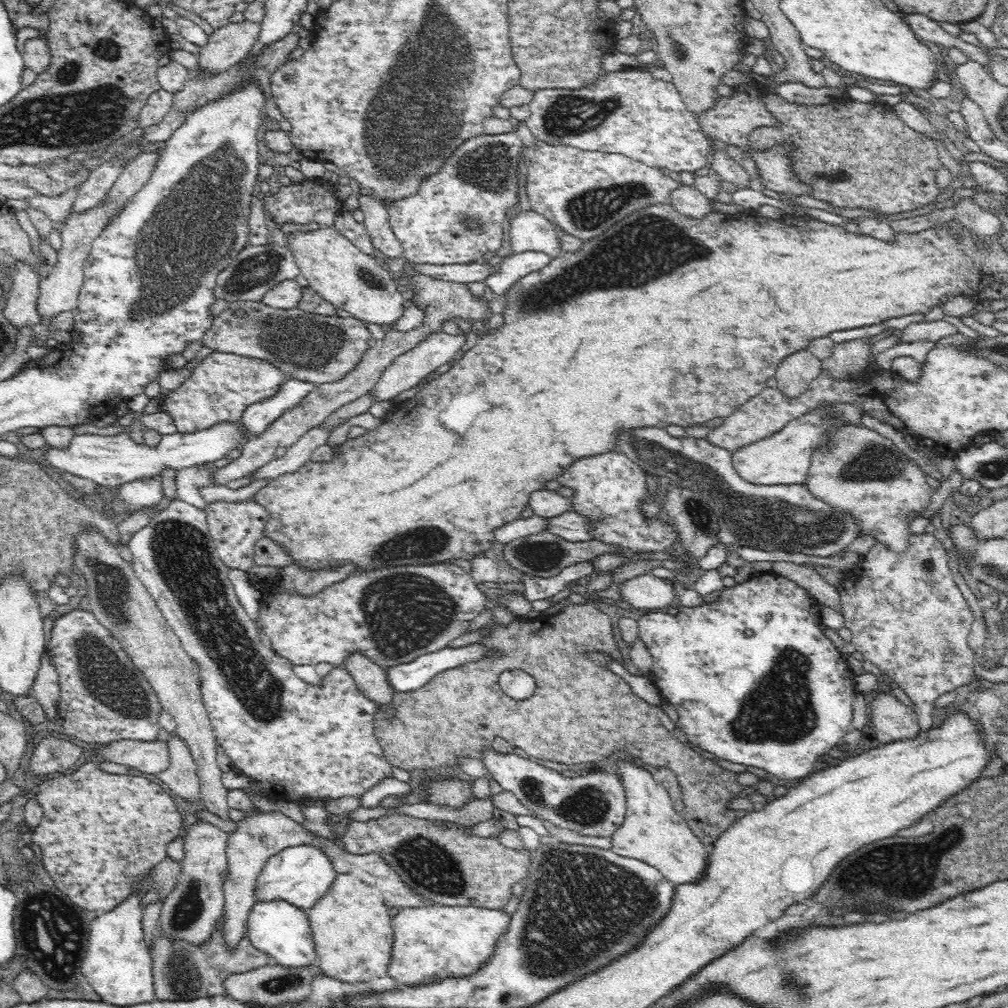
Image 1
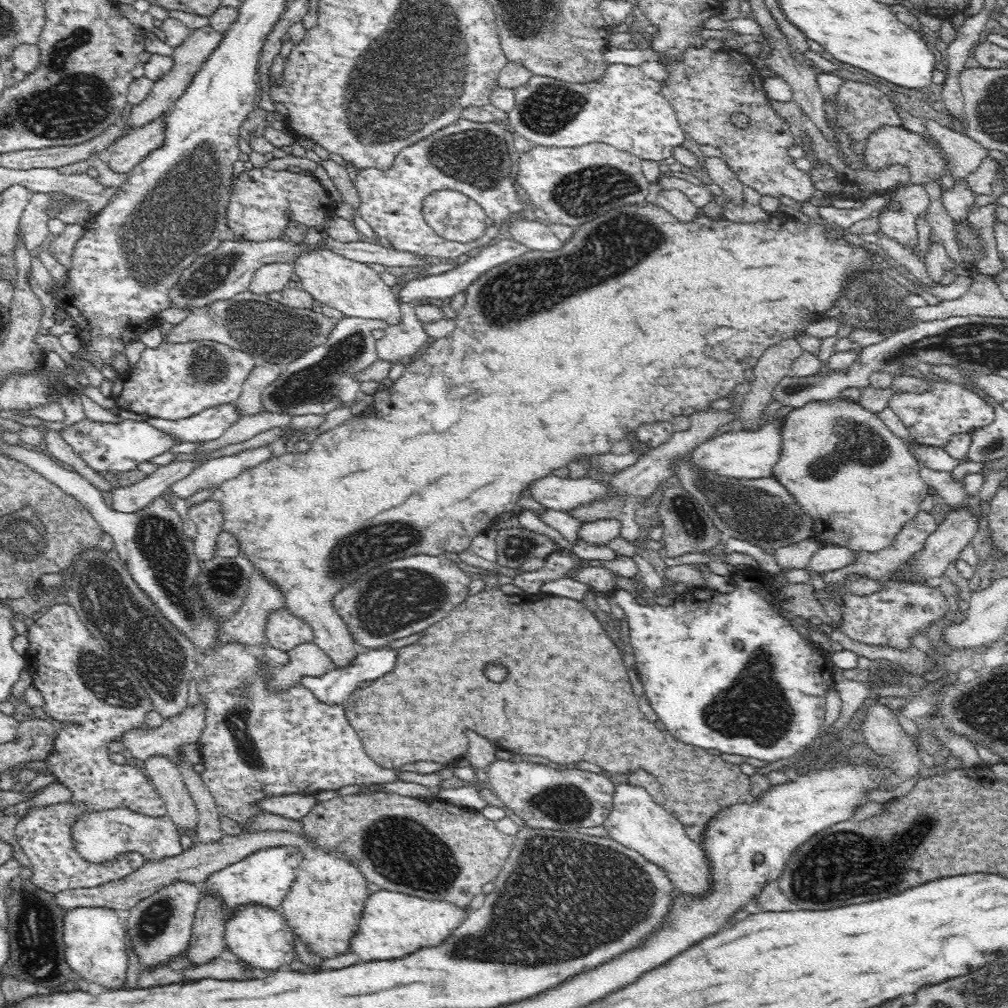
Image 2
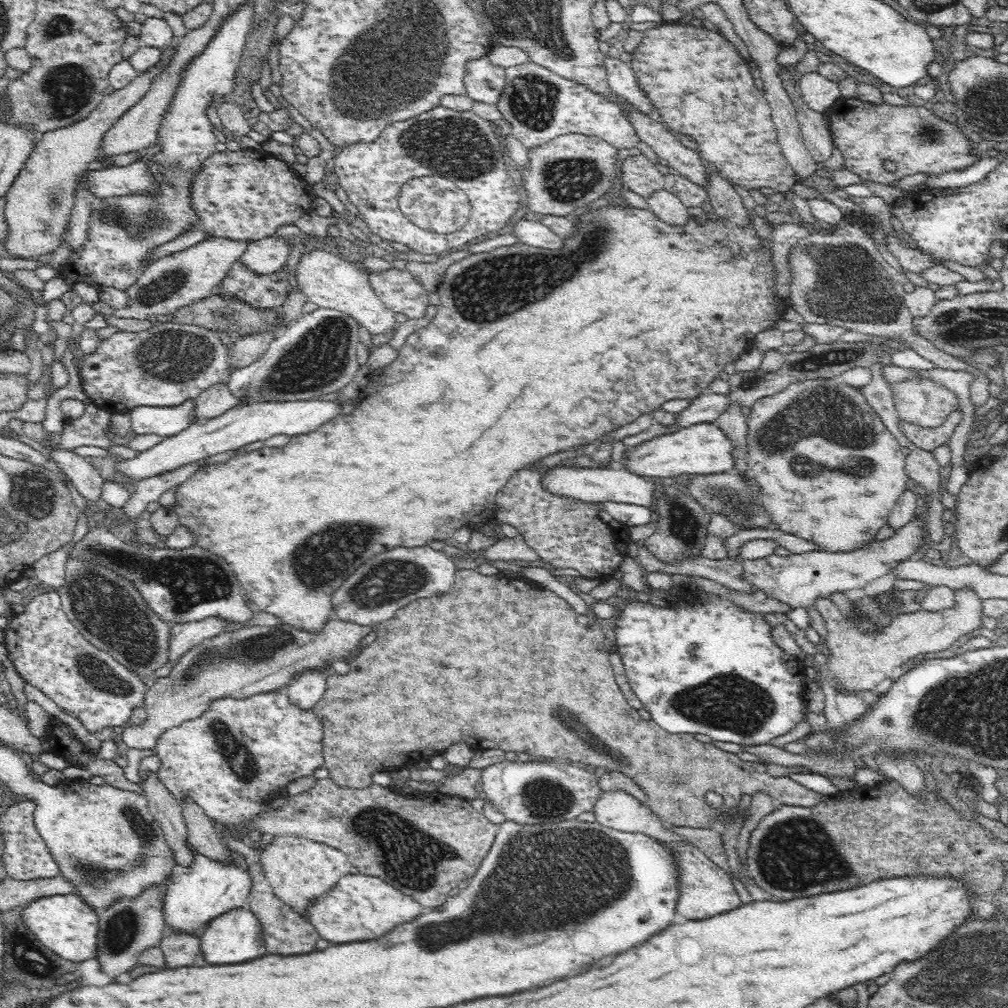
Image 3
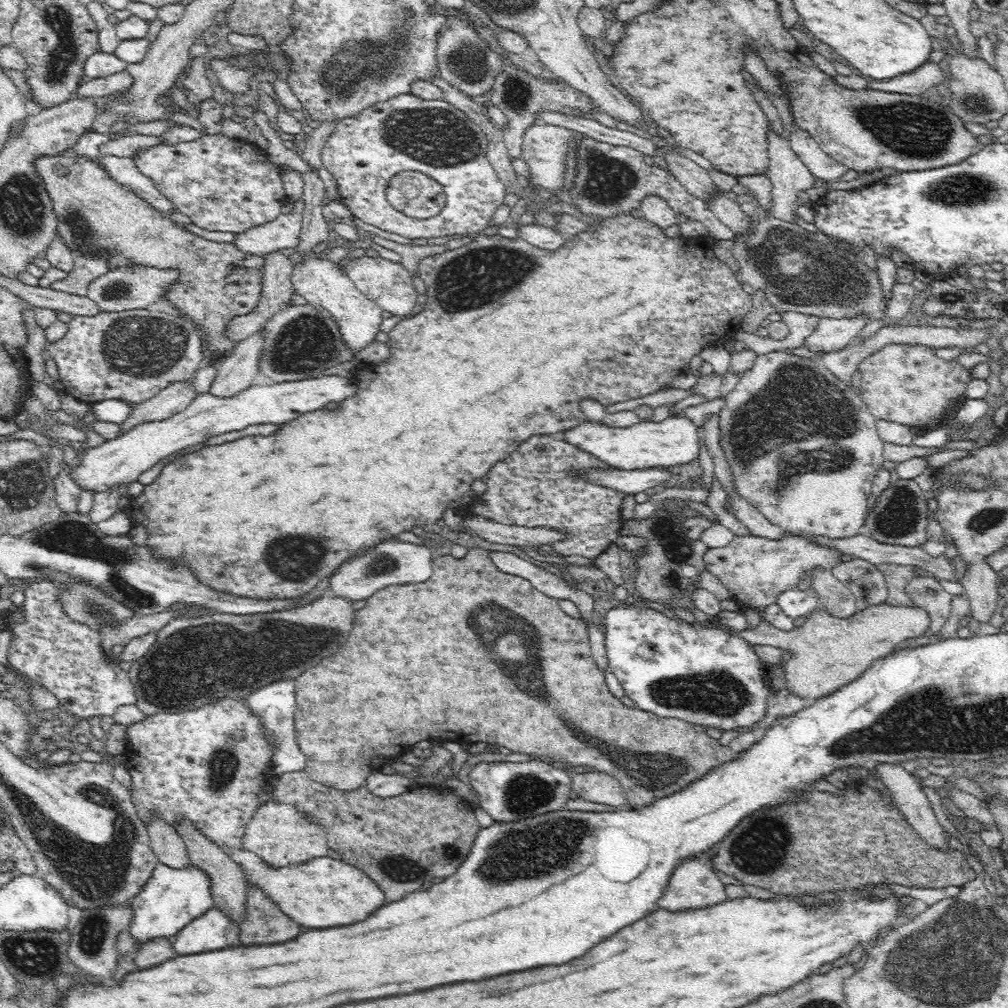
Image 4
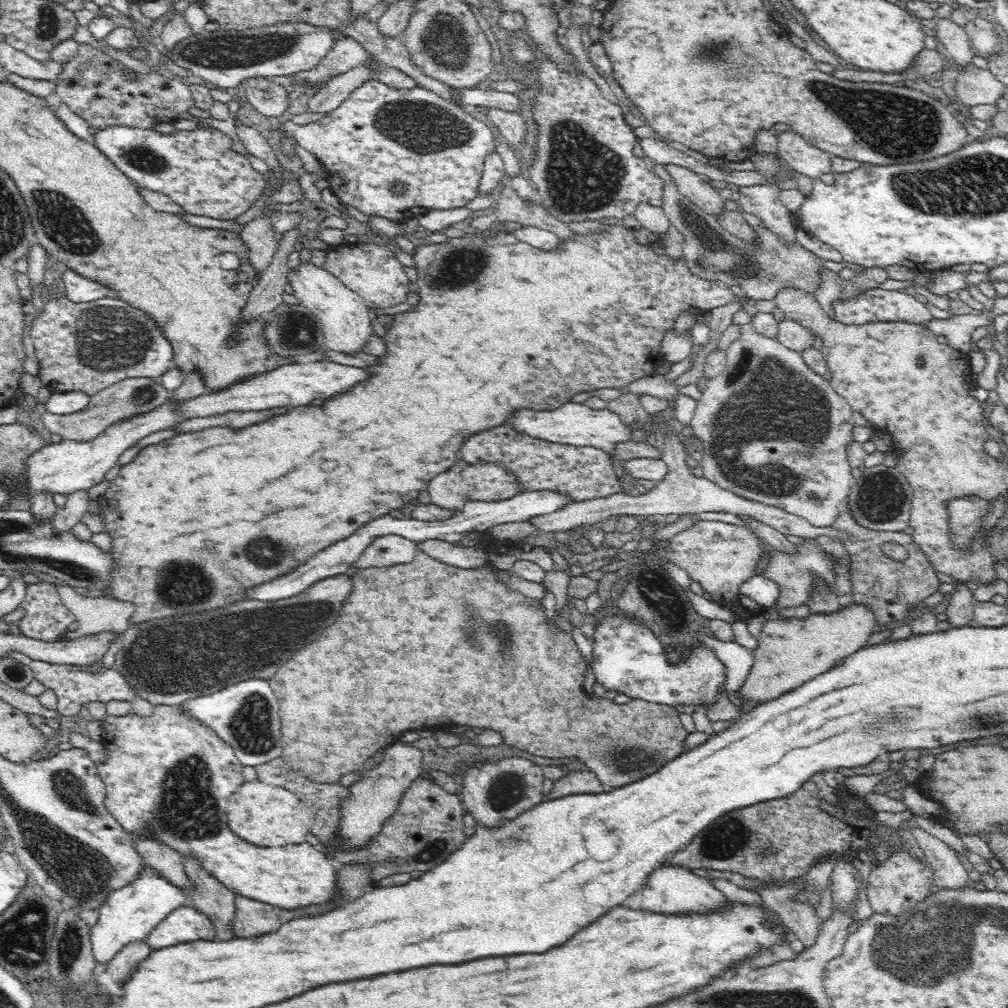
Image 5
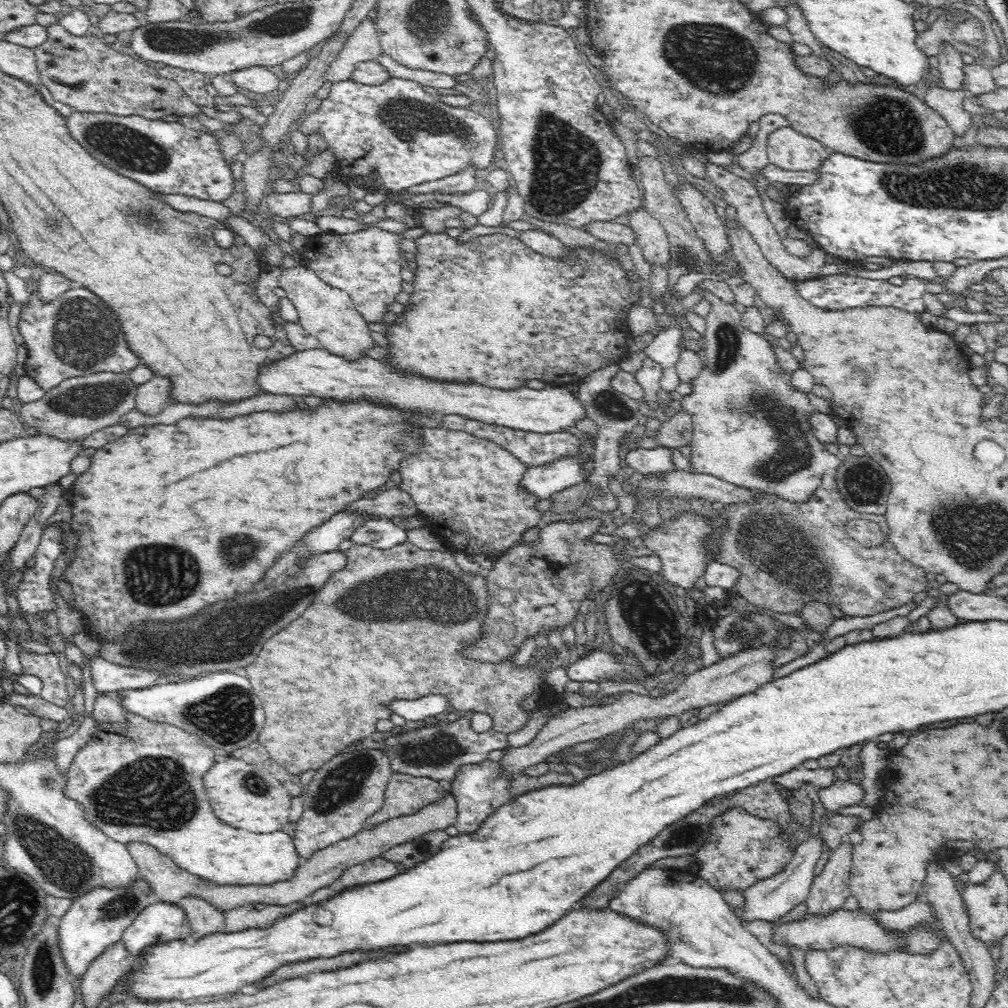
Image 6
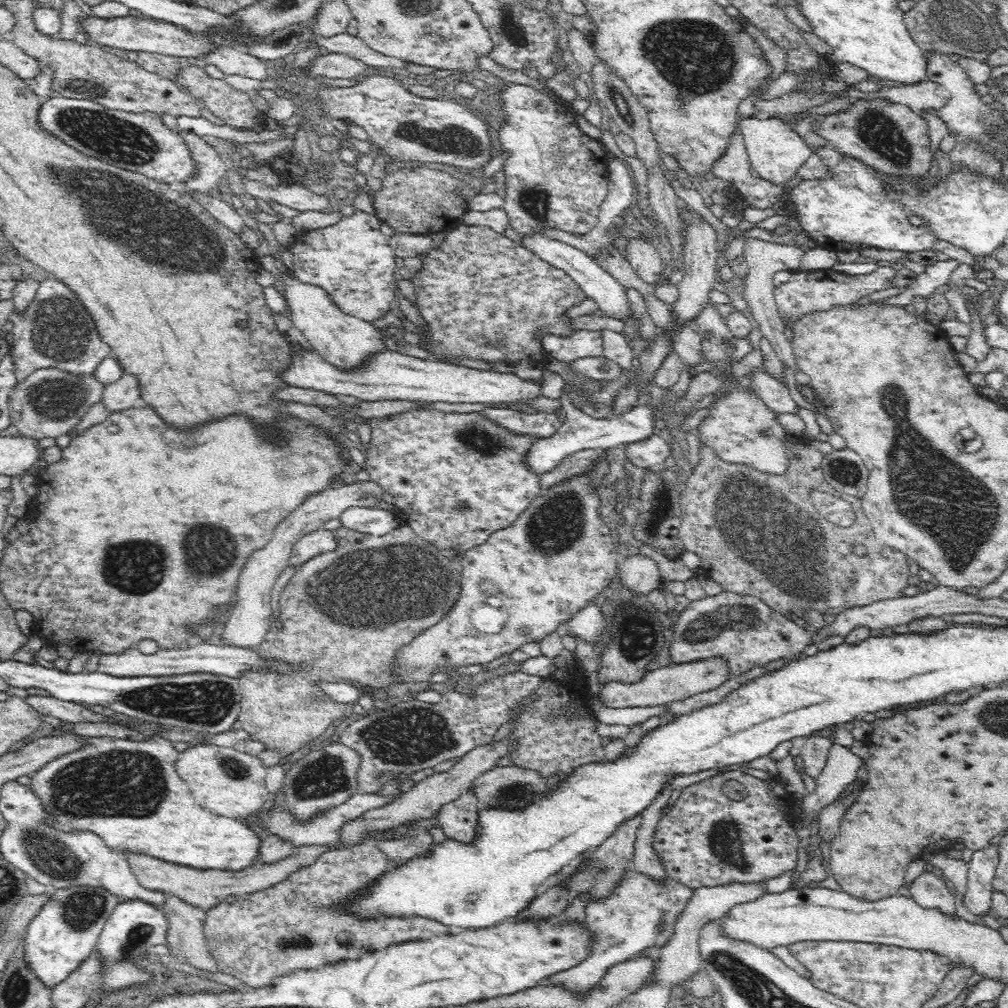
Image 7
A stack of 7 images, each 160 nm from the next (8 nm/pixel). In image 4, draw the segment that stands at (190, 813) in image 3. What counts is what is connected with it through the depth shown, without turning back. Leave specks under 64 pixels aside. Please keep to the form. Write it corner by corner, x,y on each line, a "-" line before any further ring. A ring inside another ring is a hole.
187,820
178,824
176,830
186,845
191,866
207,874
213,906
228,920
239,923
245,917
248,884
243,880
243,874
239,872
237,864
227,858
226,854
219,850
206,834
200,834
195,830

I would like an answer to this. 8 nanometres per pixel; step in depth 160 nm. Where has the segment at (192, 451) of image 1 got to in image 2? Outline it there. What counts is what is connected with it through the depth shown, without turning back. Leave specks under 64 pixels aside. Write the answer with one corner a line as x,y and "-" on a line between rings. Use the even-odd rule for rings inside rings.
86,419
76,422
70,426
59,430
62,438
72,447
72,450
81,462
93,470
93,472
103,474
115,471
128,472
138,470
139,465
144,462
152,462
157,456
162,456
170,452
172,448
184,443
175,436
170,436
150,423
124,420
120,424
110,422
98,422

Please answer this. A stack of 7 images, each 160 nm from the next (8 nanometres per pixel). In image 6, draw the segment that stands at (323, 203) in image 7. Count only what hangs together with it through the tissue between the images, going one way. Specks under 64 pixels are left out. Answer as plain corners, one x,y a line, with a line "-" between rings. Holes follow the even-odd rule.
303,191
266,193
263,199
265,211
280,217
297,217
312,208
311,195

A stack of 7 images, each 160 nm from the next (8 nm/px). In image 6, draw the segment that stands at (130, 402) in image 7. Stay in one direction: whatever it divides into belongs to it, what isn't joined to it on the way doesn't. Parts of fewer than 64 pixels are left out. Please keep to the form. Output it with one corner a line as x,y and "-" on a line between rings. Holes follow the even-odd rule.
156,375
136,385
132,393
135,410
146,416
152,416
164,406
174,403
174,400
167,398
168,389
169,382
166,377

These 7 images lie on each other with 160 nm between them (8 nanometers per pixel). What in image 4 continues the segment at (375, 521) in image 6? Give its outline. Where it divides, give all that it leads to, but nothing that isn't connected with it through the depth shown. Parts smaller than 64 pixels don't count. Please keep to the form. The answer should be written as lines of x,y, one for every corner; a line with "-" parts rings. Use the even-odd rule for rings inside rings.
392,539
382,541
376,546
372,546
371,549
367,554
360,555
360,558
342,564
338,568
338,572
334,572
328,578
331,594
342,595
350,600
352,598
360,600
370,590
374,592
374,590
389,584
424,581
432,574
432,554
428,548
420,544

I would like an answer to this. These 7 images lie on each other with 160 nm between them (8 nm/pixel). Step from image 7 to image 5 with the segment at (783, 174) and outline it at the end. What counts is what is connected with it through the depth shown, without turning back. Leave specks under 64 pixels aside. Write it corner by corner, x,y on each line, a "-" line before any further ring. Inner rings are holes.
781,130
777,136
778,151
776,156
788,166
808,178
826,178
832,166
831,155
815,148
797,132

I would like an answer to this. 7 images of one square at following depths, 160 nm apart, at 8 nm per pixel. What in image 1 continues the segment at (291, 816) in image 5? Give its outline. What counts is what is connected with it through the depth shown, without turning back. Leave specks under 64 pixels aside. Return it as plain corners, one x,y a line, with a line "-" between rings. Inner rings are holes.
339,873
331,889
311,908
304,910
309,916
313,930
317,966
328,977
342,983
370,983
380,977
390,977
391,956
395,939
392,920
388,906
378,889
359,881
350,873

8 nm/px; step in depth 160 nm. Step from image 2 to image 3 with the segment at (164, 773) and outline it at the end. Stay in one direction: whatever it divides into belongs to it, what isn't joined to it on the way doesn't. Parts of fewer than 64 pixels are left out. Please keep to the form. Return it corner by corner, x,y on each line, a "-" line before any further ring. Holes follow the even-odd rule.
151,772
142,783
150,812
158,821
159,828
163,830
162,833
173,850
177,864
190,866
194,850
187,842
188,829
183,806
157,776
158,774

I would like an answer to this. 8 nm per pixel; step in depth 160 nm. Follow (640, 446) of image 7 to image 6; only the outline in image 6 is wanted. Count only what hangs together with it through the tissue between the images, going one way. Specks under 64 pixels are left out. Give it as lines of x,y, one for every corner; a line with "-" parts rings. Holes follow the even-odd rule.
664,446
656,448
628,448
623,452
627,467
642,473
644,476
661,476
672,472
675,463
672,458
672,450

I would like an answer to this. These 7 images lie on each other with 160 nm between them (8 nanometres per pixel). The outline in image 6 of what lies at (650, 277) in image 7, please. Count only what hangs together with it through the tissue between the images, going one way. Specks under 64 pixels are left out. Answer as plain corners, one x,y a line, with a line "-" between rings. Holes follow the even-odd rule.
638,209
630,213
629,227
635,232
634,249
640,251
642,258
650,264
650,266
658,266
658,268
666,268
668,261
671,260
669,250
669,240
667,239
667,232
665,228
656,220
649,212

